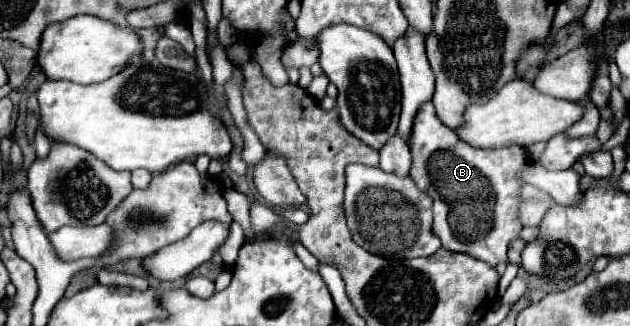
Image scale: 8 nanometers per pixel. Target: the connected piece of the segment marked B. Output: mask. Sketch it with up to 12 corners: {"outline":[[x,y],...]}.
{"outline":[[418,108],[410,178],[450,252],[506,262],[524,148],[472,148]]}

